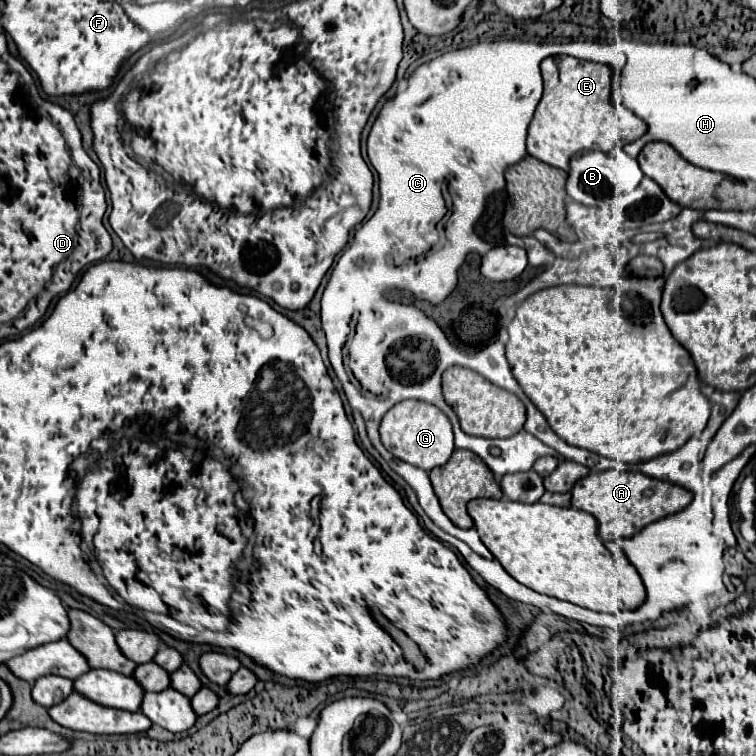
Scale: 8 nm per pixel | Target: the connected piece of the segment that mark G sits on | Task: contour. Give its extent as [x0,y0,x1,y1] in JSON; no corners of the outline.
[381,400,453,470]

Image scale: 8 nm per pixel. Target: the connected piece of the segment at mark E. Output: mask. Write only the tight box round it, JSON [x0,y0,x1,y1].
[527,56,647,170]

